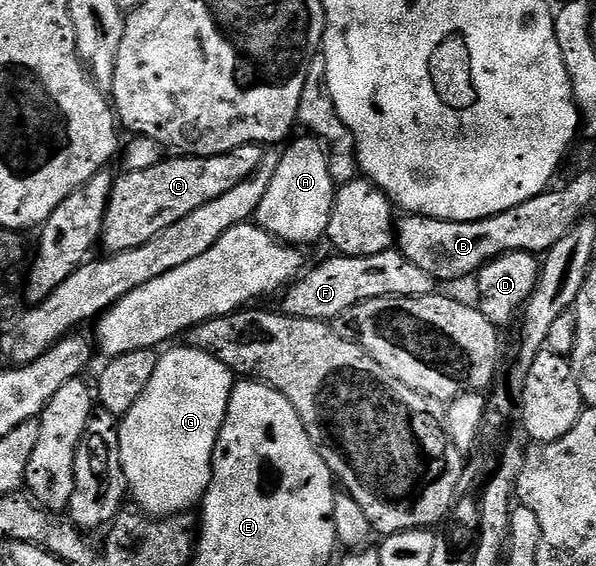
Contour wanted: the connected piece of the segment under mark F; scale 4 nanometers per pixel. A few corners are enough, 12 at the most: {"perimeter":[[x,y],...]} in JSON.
{"perimeter":[[398,248],[331,256],[282,291],[282,313],[330,323],[365,300],[436,293]]}

